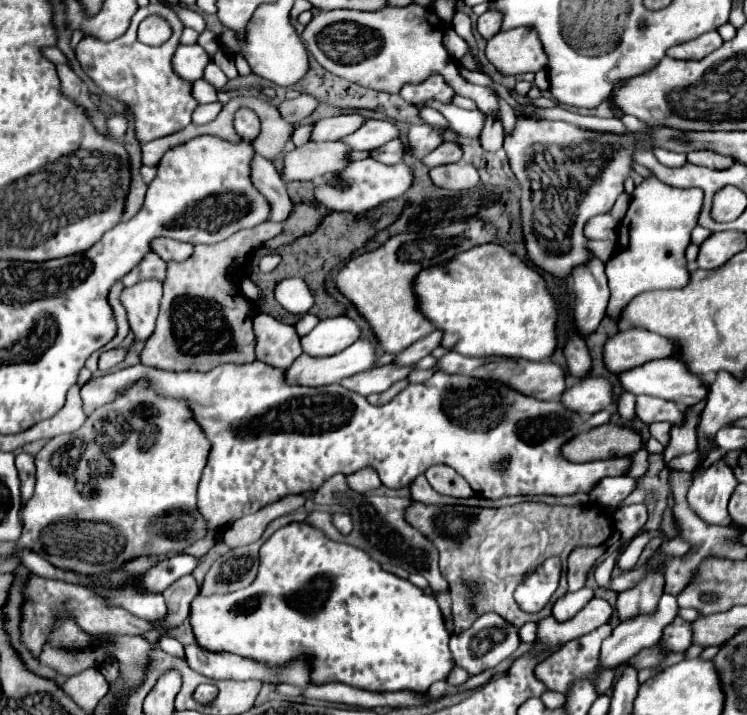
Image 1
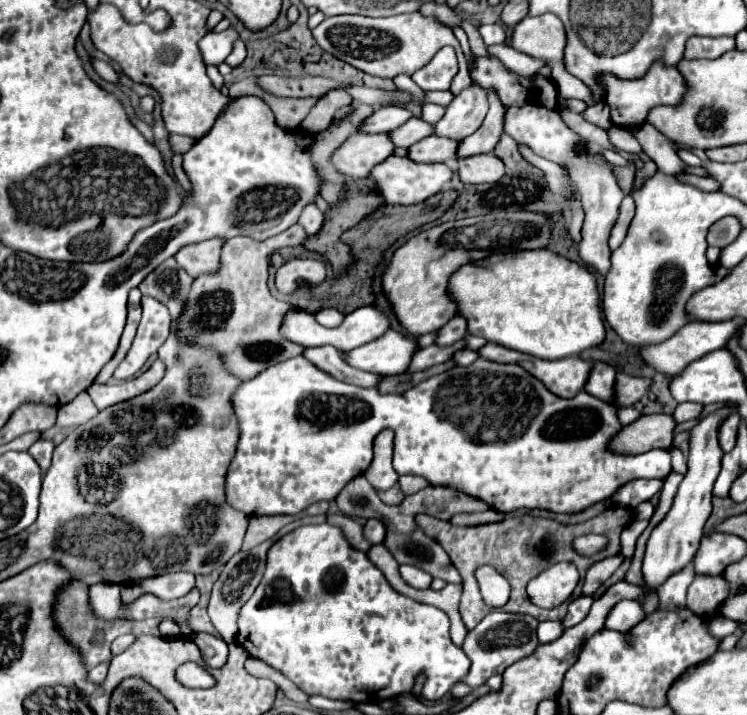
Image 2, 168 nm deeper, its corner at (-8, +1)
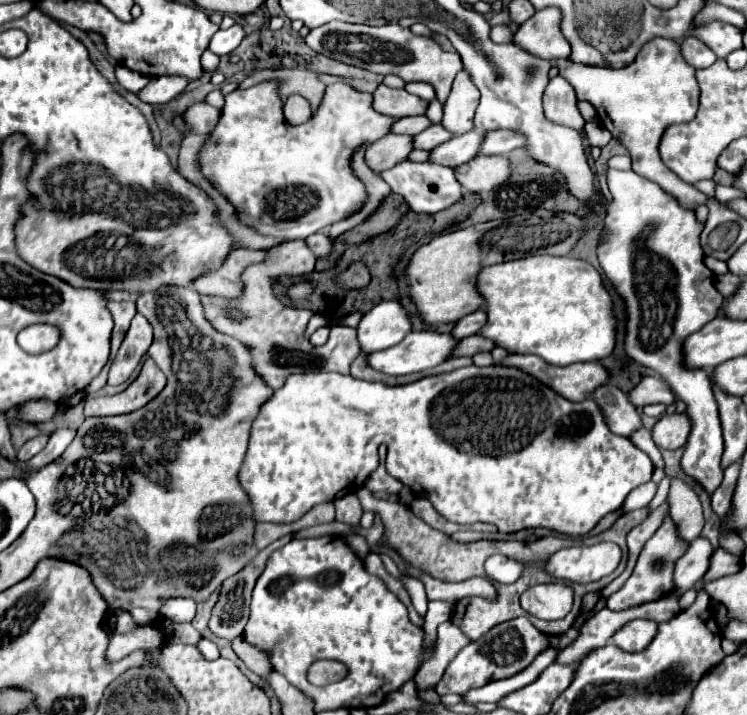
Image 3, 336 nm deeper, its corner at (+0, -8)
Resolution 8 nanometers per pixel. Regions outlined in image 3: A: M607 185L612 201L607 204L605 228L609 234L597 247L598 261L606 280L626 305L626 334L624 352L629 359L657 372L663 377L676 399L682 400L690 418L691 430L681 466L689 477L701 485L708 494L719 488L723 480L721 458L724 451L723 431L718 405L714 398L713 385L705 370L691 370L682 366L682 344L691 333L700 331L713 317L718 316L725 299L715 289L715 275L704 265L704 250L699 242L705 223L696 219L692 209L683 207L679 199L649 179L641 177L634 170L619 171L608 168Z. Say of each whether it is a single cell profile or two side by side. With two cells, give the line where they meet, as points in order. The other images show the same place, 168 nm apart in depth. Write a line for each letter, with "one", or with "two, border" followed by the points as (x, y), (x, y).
A: one

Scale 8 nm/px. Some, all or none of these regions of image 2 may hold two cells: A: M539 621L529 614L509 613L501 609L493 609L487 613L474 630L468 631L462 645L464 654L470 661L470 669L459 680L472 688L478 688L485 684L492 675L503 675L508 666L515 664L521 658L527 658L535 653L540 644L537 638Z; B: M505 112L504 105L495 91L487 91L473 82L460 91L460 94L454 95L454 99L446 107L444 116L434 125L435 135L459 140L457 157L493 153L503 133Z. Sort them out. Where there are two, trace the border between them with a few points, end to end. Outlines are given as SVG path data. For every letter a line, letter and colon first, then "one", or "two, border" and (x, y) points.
A: one
B: two, border (487, 91), (488, 108), (482, 122), (472, 133), (460, 141)

